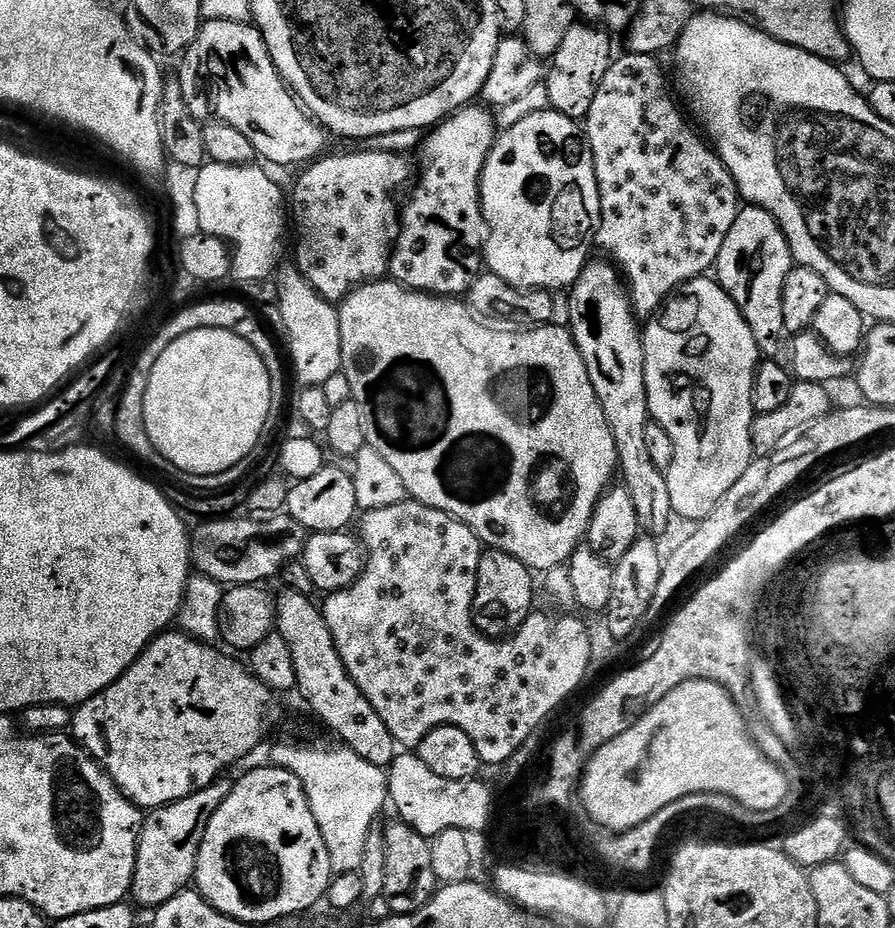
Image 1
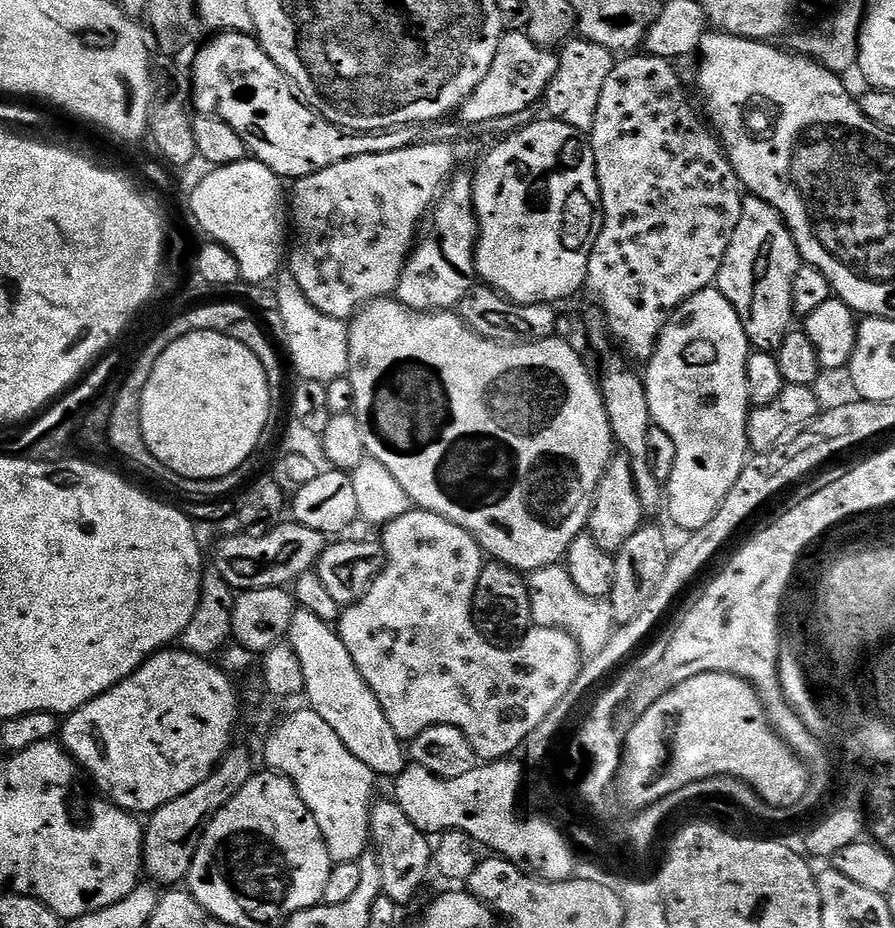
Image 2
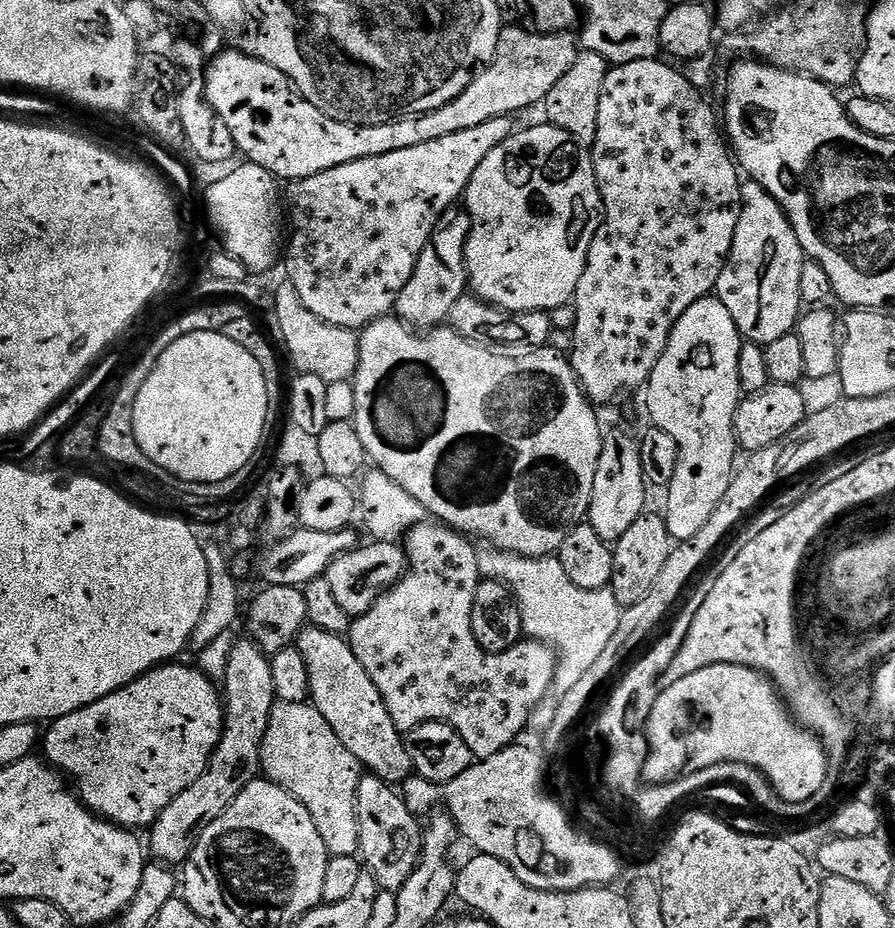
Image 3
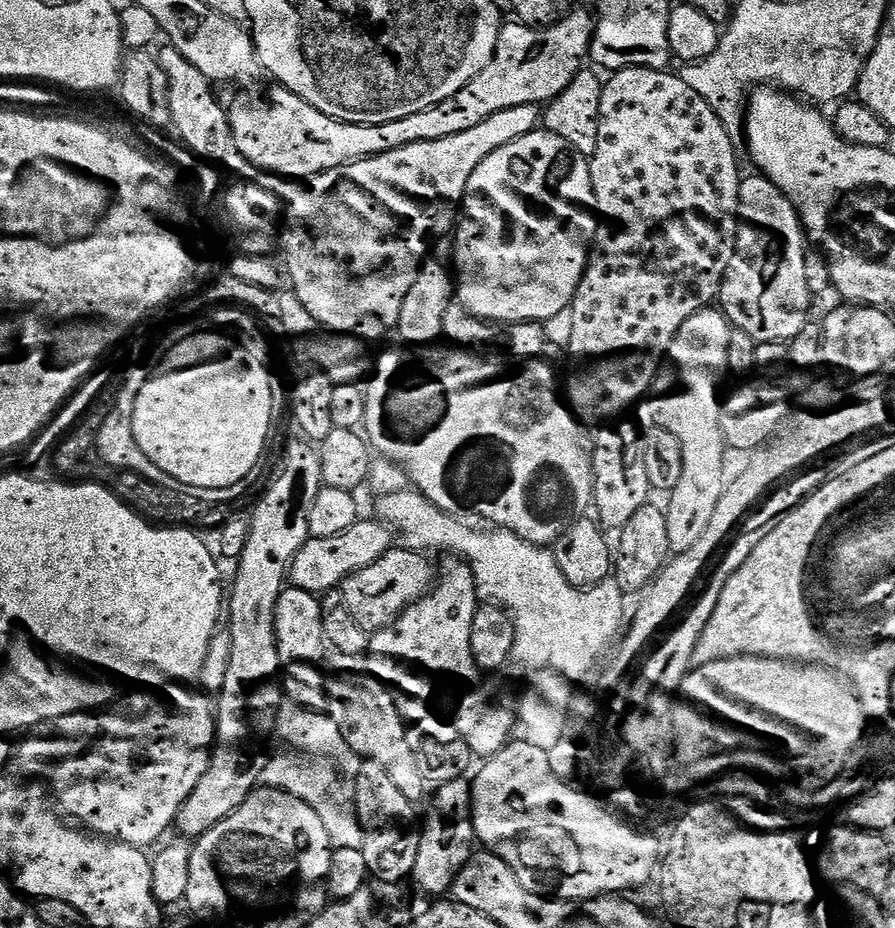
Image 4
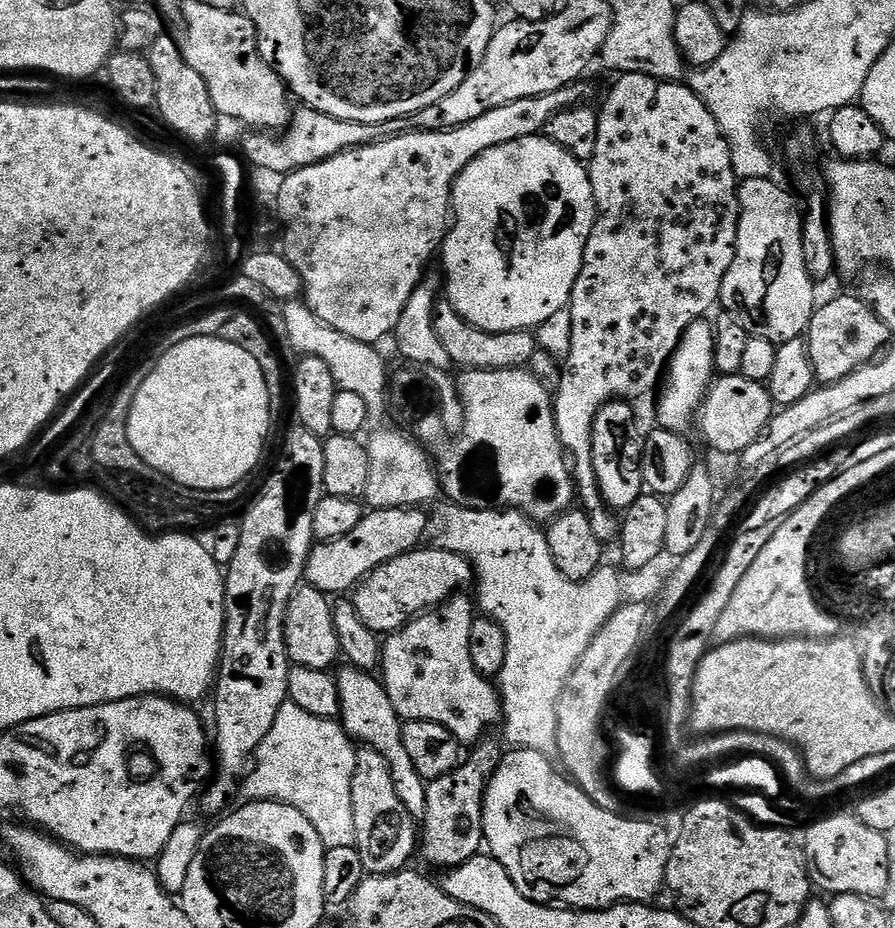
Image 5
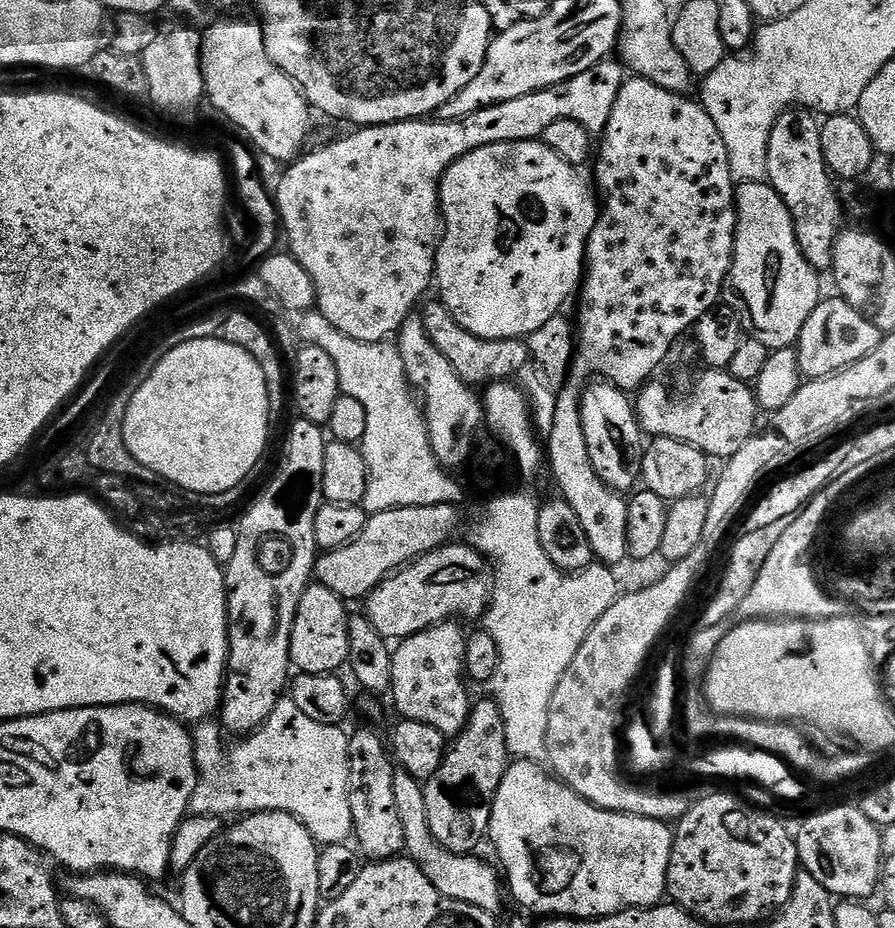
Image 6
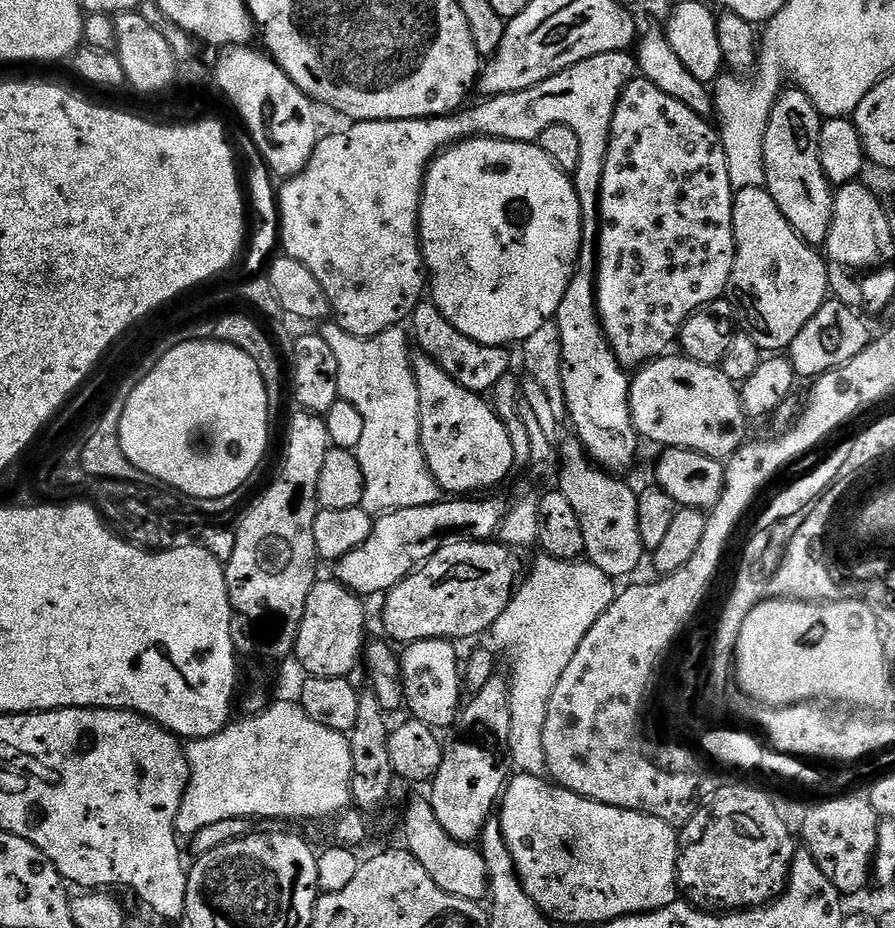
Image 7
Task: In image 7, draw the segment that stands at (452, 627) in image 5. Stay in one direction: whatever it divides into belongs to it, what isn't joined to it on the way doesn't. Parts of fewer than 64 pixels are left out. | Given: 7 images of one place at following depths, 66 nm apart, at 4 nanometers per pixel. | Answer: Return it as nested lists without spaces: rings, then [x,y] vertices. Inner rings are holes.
[[[419,640],[407,645],[400,656],[400,683],[404,686],[404,703],[411,719],[428,724],[433,730],[451,729],[456,723],[456,717],[462,707],[460,688],[462,692],[462,664],[456,661],[457,645],[450,640]]]

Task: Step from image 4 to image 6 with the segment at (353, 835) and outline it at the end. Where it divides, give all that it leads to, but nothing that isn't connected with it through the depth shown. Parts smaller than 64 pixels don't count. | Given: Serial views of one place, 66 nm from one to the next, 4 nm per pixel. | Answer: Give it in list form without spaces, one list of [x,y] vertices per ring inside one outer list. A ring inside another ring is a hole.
[[[281,698],[278,706],[270,714],[270,718],[266,718],[264,725],[256,732],[251,732],[249,736],[237,739],[236,744],[232,744],[229,748],[224,748],[224,736],[221,725],[216,722],[200,722],[195,725],[194,739],[196,742],[196,769],[200,777],[196,783],[196,789],[192,795],[192,803],[190,812],[193,816],[219,816],[228,818],[231,812],[240,812],[236,814],[251,814],[253,812],[285,812],[294,818],[298,818],[298,822],[302,822],[306,826],[306,830],[315,838],[317,845],[325,844],[342,844],[345,843],[353,835],[352,815],[350,814],[350,794],[348,793],[348,737],[347,731],[343,732],[343,727],[334,724],[323,724],[322,722],[313,722],[309,716],[302,714],[302,710],[298,710],[298,706],[294,706],[291,698]]]

